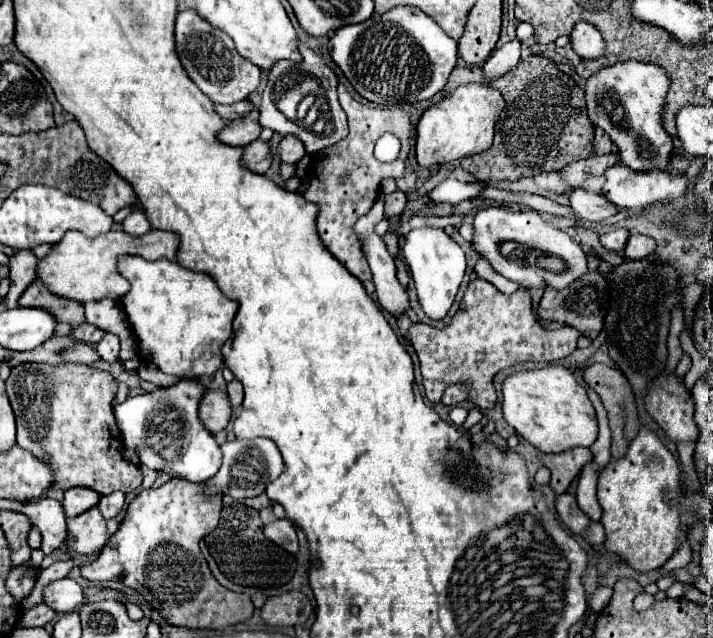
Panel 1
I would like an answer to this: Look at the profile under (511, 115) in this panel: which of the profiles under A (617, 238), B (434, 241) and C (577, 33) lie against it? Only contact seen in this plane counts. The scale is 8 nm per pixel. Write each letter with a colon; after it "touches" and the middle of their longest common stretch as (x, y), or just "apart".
A: apart
B: apart
C: apart

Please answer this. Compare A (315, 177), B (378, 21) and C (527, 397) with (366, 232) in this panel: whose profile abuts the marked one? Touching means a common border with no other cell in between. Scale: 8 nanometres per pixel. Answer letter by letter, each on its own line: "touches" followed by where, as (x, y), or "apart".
A: touches (360, 240)
B: apart
C: apart

